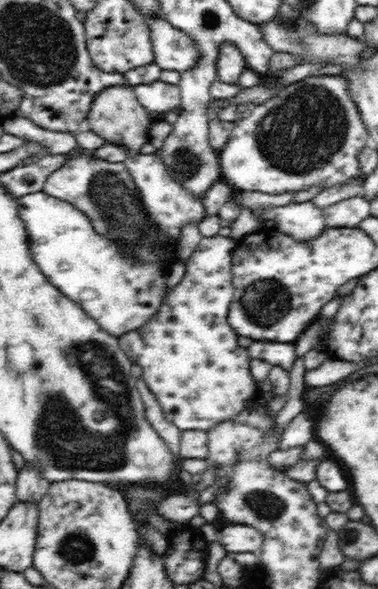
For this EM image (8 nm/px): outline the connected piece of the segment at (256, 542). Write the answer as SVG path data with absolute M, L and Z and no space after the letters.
M231 523L227 527L221 528L220 532L216 532L216 528L206 524L206 526L202 526L200 532L208 544L218 542L229 555L233 552L257 554L263 543L262 533L258 529L242 524Z

